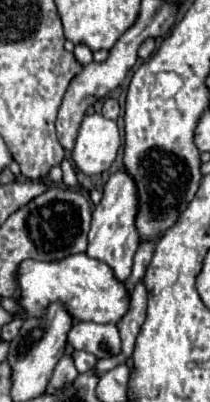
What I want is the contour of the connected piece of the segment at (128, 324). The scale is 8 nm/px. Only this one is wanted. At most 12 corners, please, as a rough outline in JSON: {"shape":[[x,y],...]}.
{"shape":[[146,287],[130,295],[130,311],[118,323],[122,351],[100,359],[94,371],[106,371],[132,357],[134,341],[146,321]]}

